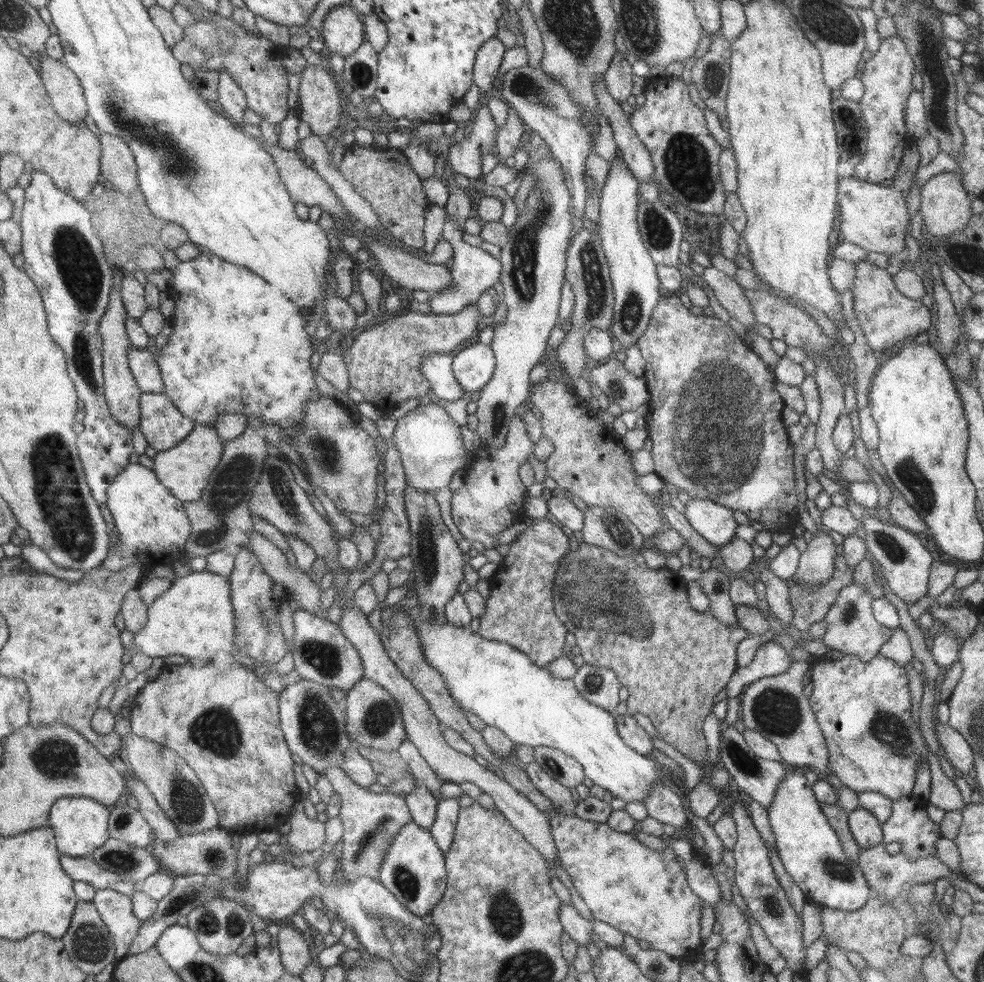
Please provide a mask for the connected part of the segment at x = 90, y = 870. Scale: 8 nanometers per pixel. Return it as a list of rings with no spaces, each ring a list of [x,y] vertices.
[[[61,853],[60,860],[64,872],[73,881],[86,881],[95,889],[111,888],[126,896],[132,896],[139,887],[140,882],[134,882],[127,875],[119,875],[98,866],[89,856],[73,857]]]

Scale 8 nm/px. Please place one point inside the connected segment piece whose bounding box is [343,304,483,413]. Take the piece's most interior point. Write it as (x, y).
(383, 363)

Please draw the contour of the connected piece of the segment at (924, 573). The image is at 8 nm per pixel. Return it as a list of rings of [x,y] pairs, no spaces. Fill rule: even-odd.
[[[871,512],[865,513],[861,521],[866,532],[865,543],[881,567],[882,575],[890,590],[906,604],[914,603],[927,594],[928,576],[932,565],[932,554],[922,544],[915,533],[900,525],[886,522]]]

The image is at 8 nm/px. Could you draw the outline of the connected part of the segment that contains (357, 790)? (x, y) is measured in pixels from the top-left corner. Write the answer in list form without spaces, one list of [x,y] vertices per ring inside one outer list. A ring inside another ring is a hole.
[[[340,767],[327,768],[324,776],[331,782],[333,790],[340,795],[341,800],[338,817],[343,824],[343,837],[339,870],[343,871],[345,880],[350,882],[359,876],[379,880],[379,870],[391,842],[405,824],[413,821],[406,801],[400,795],[376,793],[354,784]]]

